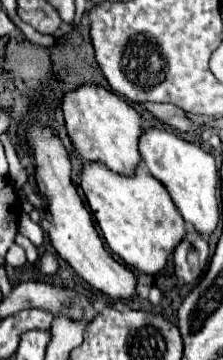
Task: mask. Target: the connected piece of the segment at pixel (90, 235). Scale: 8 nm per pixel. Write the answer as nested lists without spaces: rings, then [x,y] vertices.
[[[32,124],[28,128],[26,138],[30,142],[30,148],[36,160],[38,190],[48,200],[48,214],[46,214],[50,222],[48,236],[58,256],[64,258],[80,278],[84,278],[92,288],[104,292],[106,296],[120,298],[120,300],[138,300],[134,272],[128,266],[116,262],[110,256],[110,252],[104,248],[88,210],[84,208],[80,196],[76,194],[74,184],[70,182],[70,160],[62,140],[56,136],[52,128],[42,124]]]

